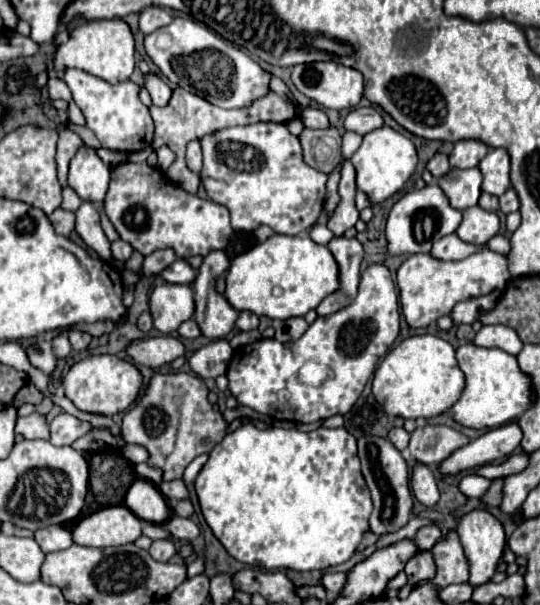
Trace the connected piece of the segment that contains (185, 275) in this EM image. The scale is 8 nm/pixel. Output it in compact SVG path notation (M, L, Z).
M177 259L173 261L163 273L161 277L167 281L167 283L179 283L179 285L189 285L193 279L195 279L195 269L183 261L183 259Z

